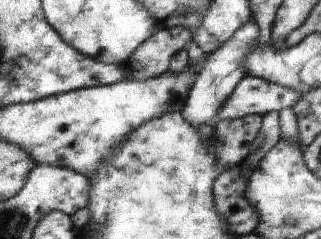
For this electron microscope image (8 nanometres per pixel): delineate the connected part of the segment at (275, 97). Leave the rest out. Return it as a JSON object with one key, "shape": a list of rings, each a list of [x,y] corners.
{"shape":[[[245,76],[223,104],[222,111],[219,112],[219,121],[243,118],[252,114],[263,116],[268,112],[282,111],[284,108],[292,109],[303,95],[283,85],[254,76]]]}

